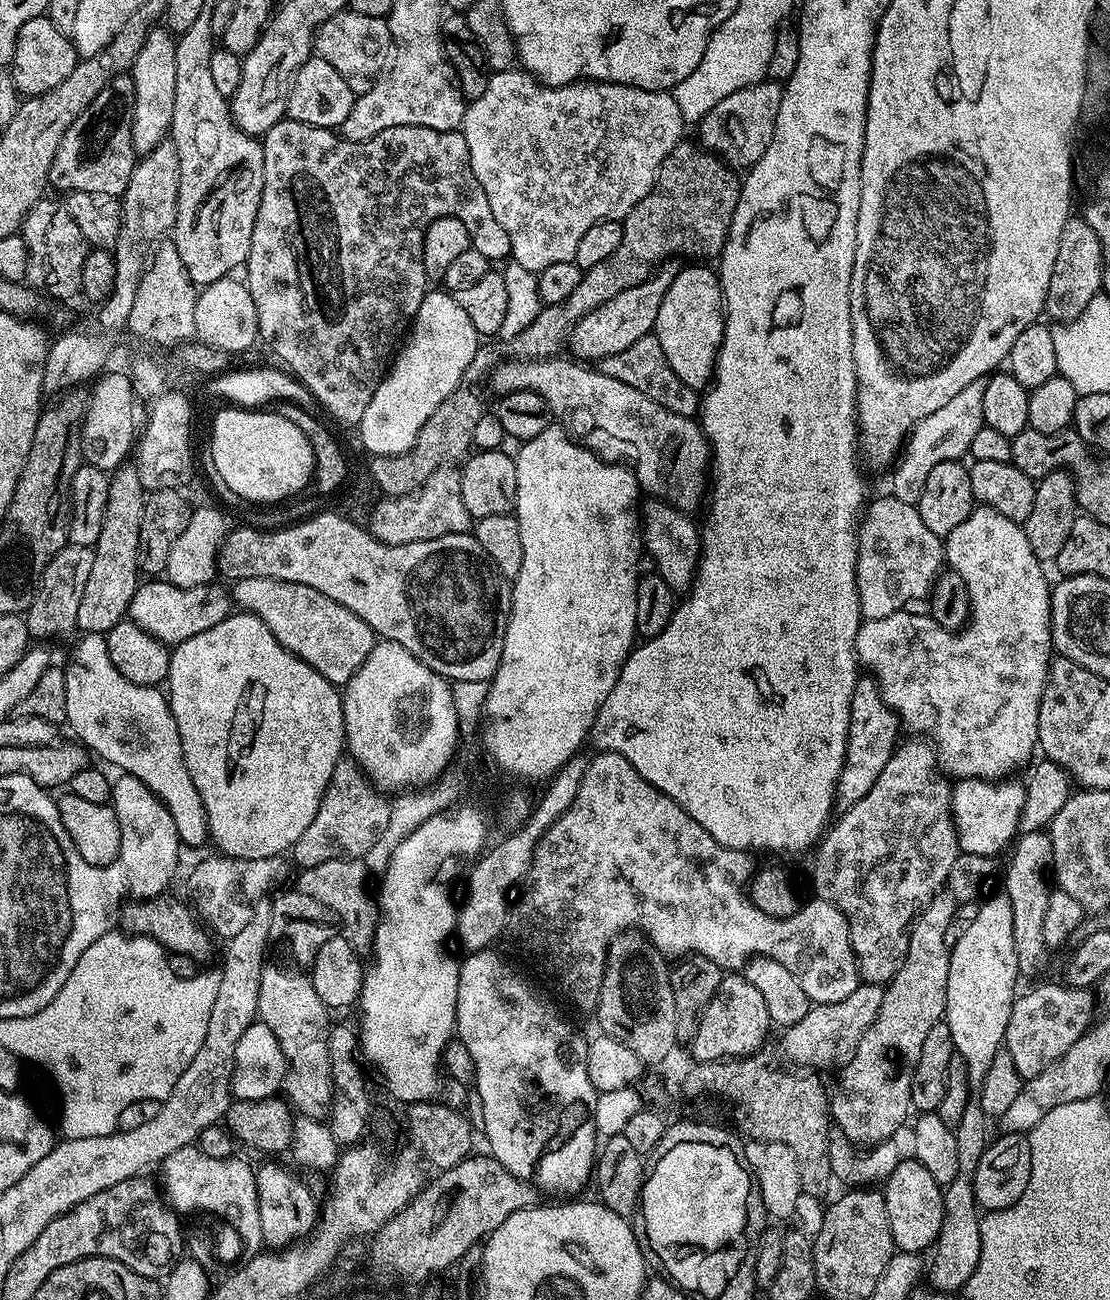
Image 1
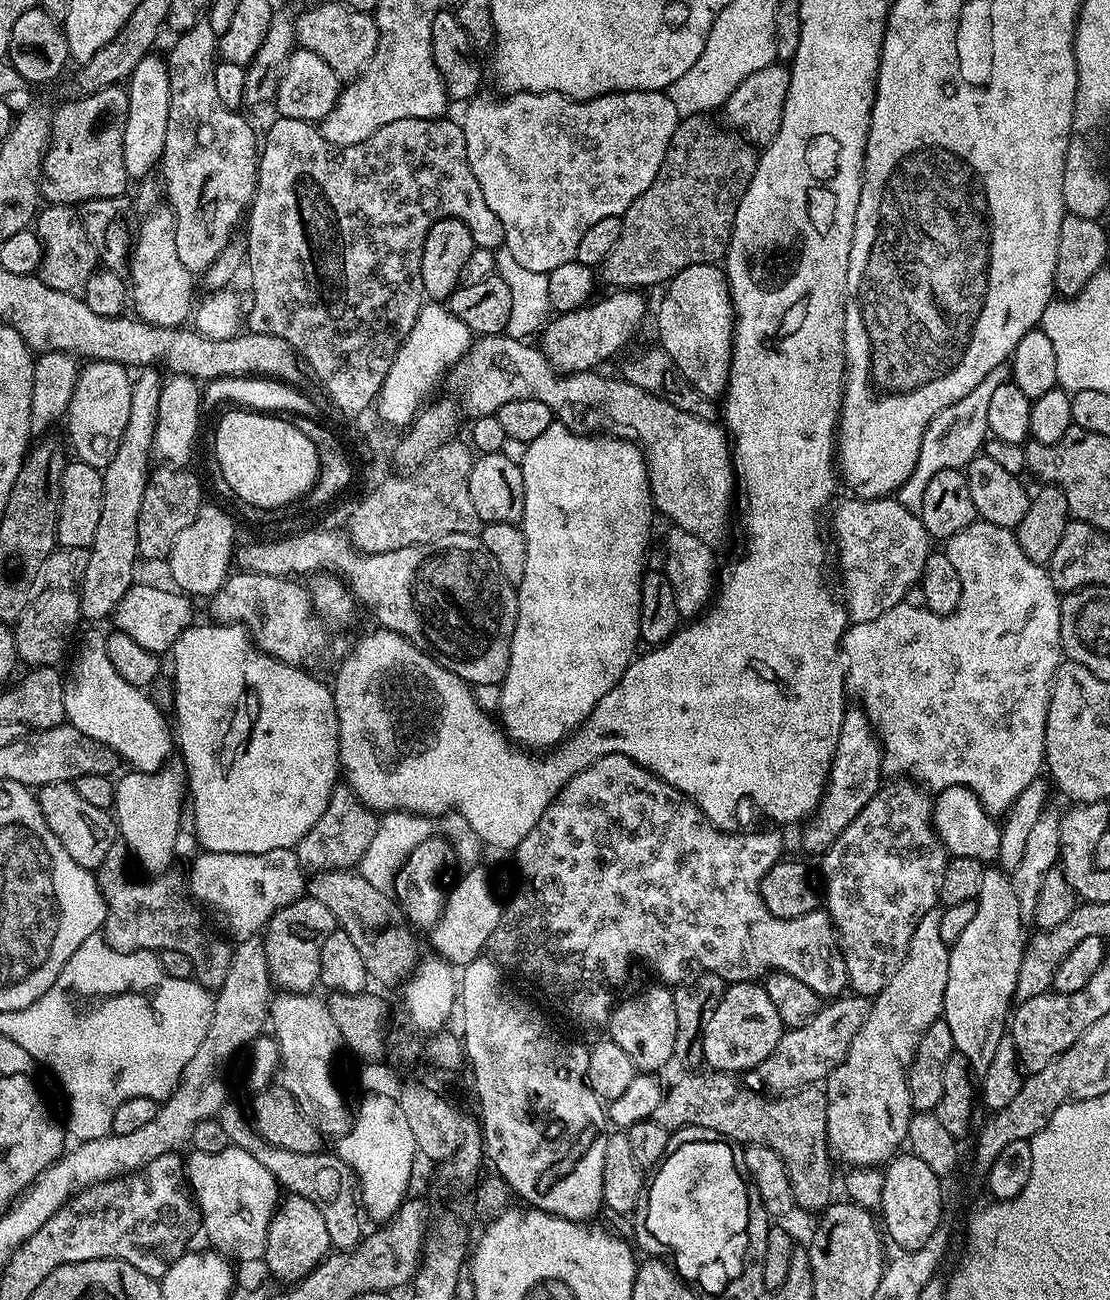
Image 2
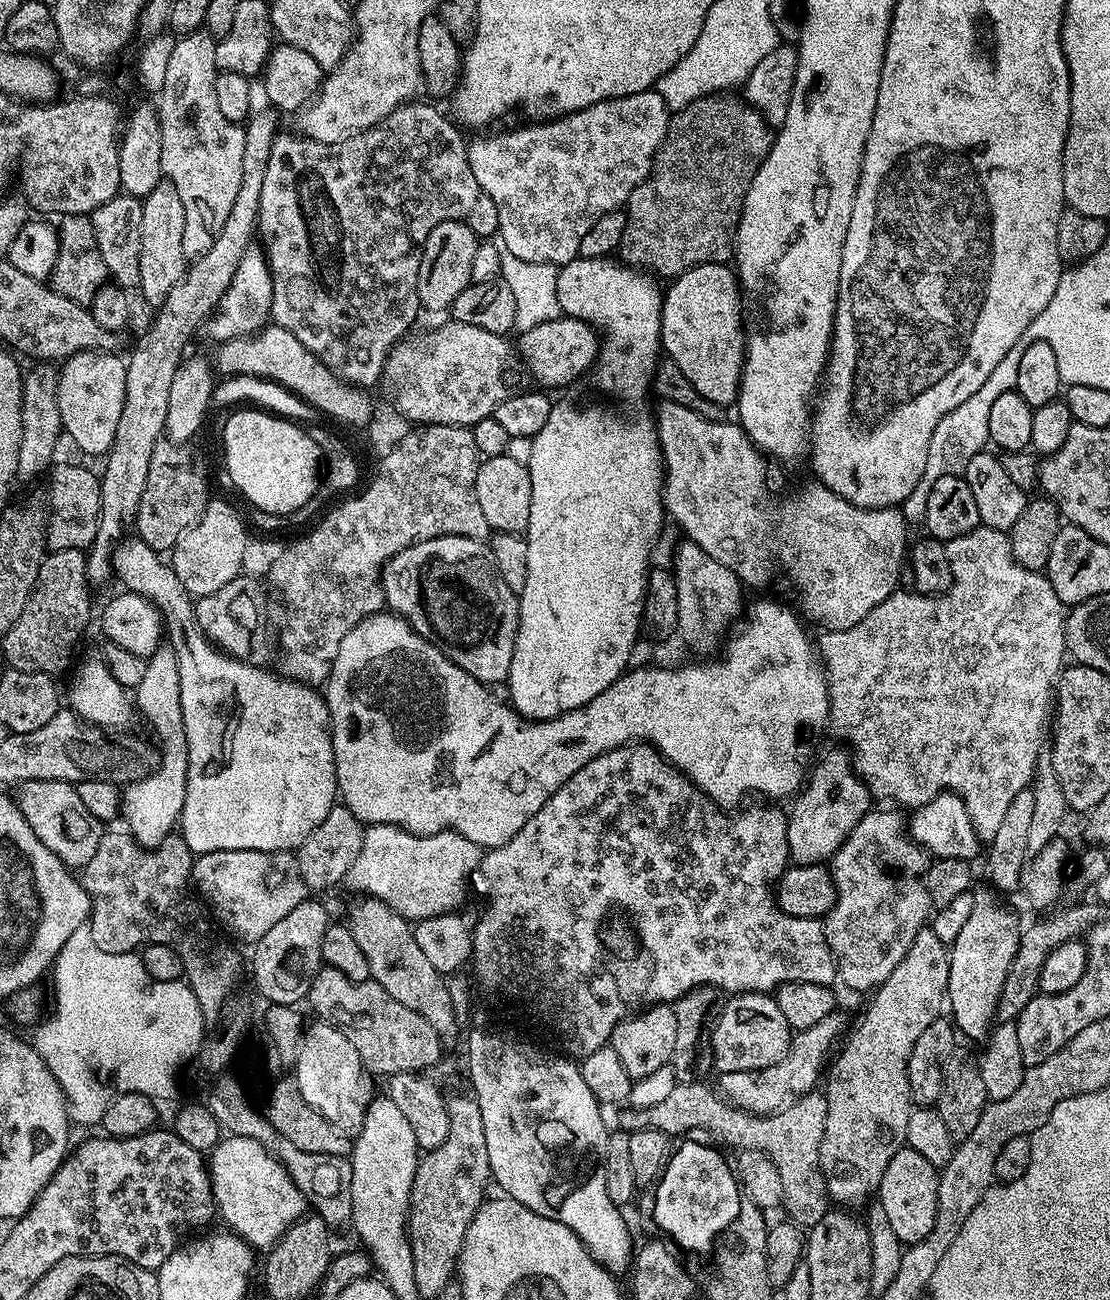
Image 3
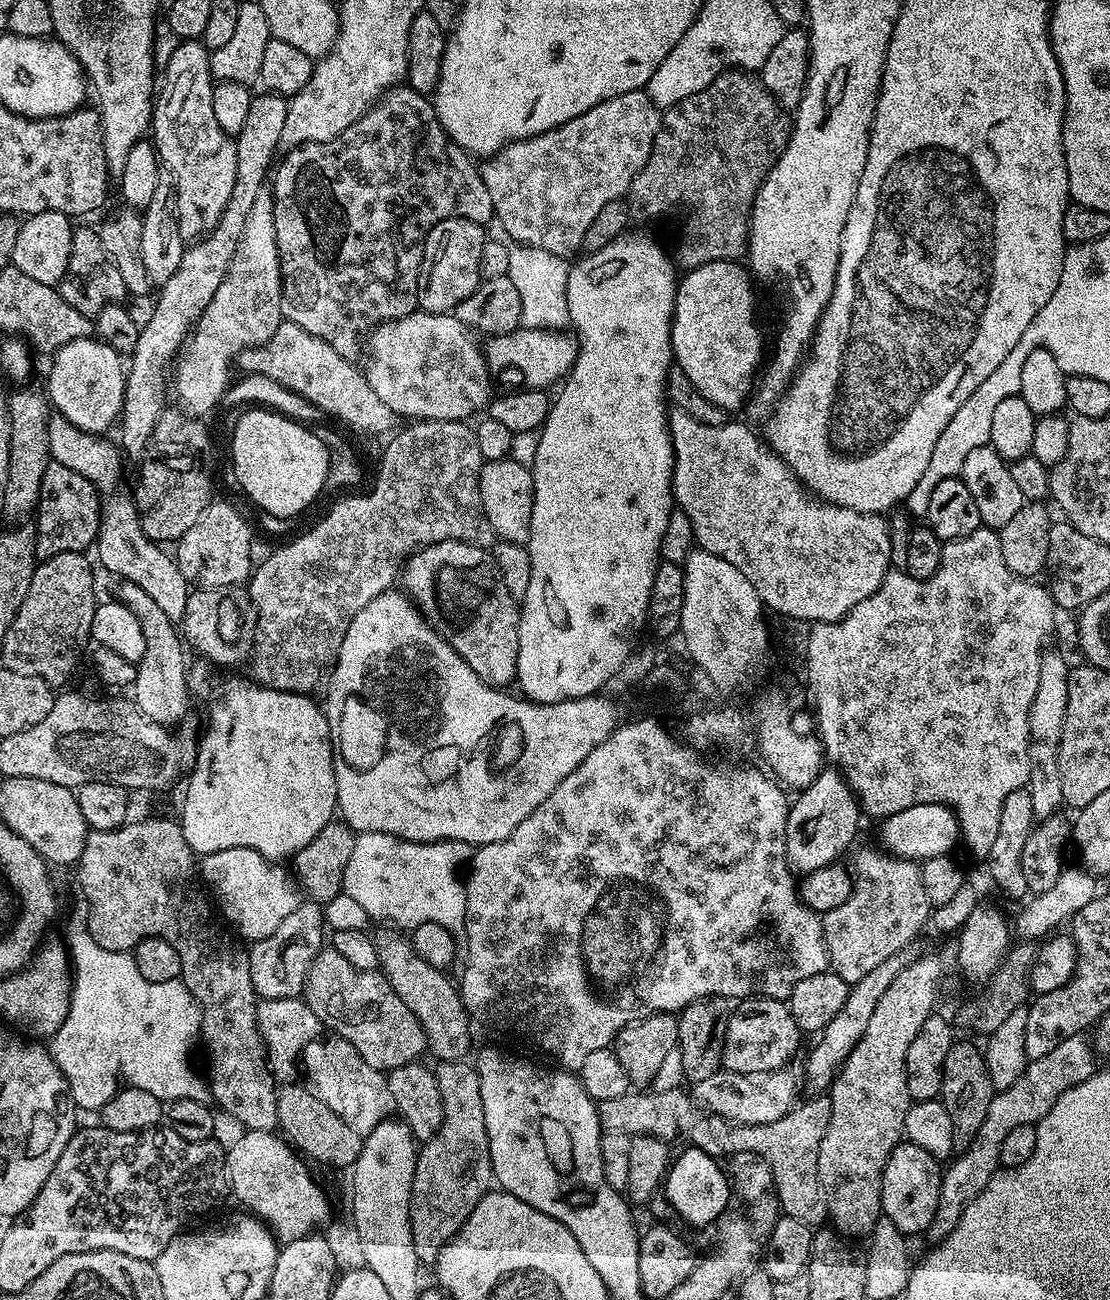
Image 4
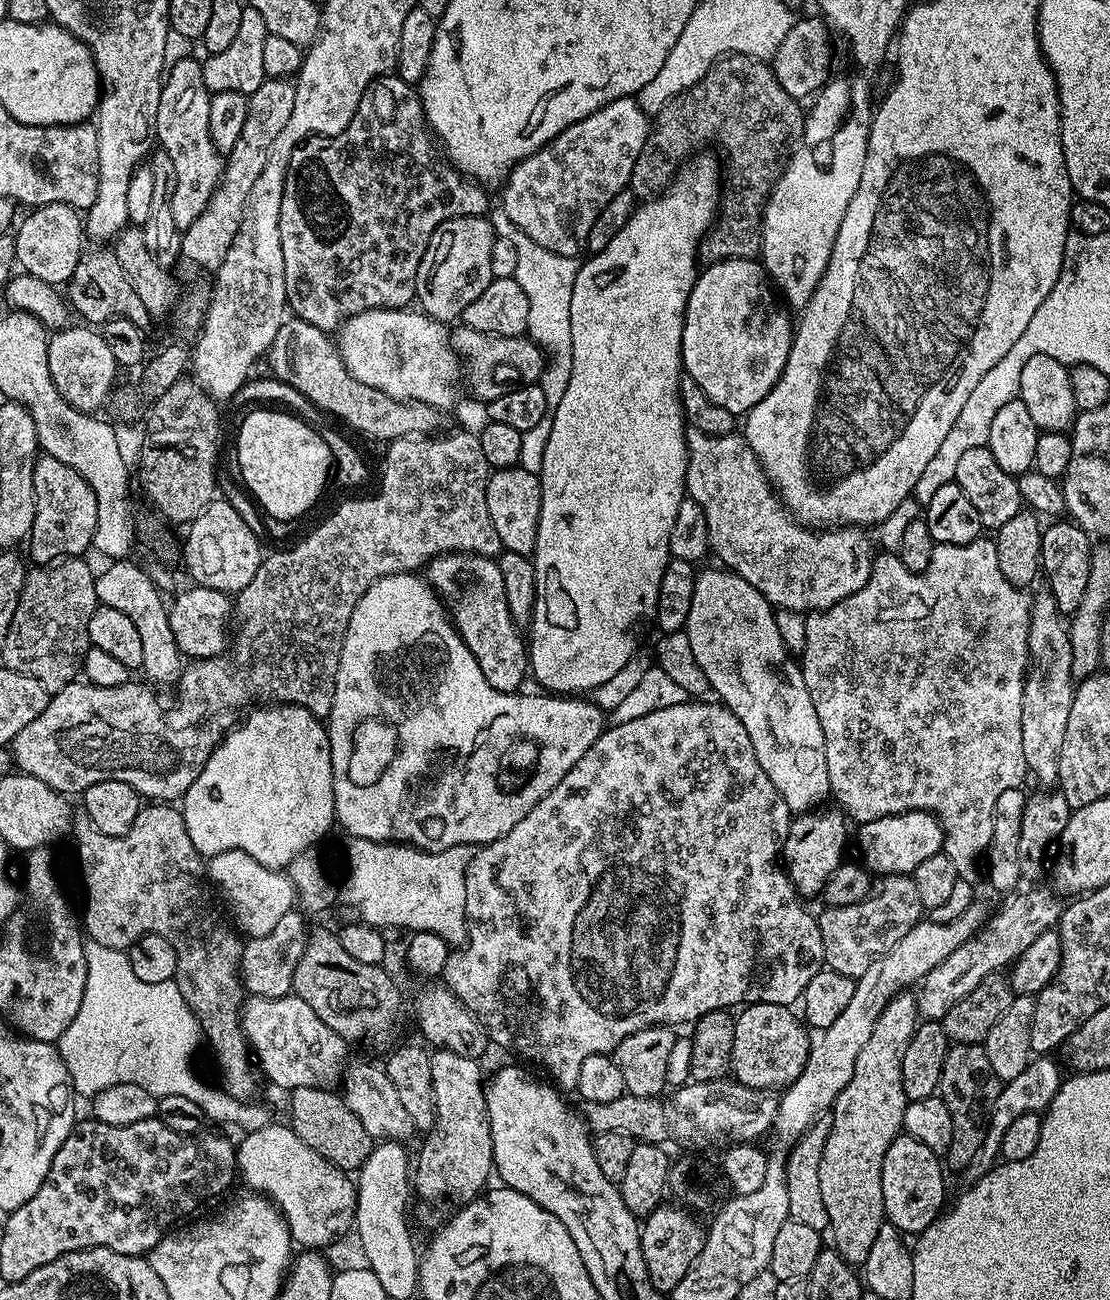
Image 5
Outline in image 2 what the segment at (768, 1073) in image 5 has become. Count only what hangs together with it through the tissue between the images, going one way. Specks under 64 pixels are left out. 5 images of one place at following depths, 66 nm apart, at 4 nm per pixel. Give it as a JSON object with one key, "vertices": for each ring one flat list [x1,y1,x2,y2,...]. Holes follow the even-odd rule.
{"vertices":[[729,983,700,1032,700,1056,708,1063,705,1065,709,1069,729,1074,747,1074,763,1060,770,1058,770,1054,774,1054,785,1031,782,1018,778,1018,778,1010,774,1010,774,1002,770,1002,770,994,766,994,763,983]]}

